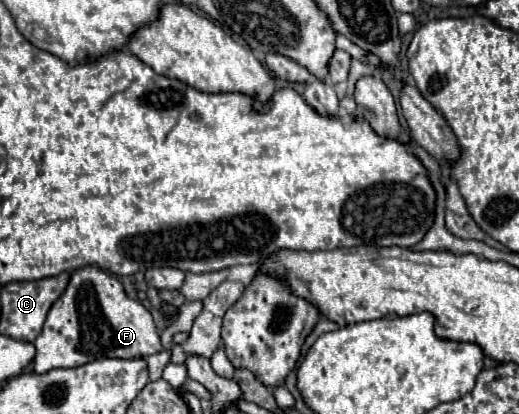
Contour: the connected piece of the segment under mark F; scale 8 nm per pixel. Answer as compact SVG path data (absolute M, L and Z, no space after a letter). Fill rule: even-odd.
M83 266L71 274L65 292L51 306L43 332L37 336L33 344L37 350L33 372L37 374L45 374L47 370L53 370L53 368L83 366L97 358L139 358L139 356L145 358L149 354L163 350L153 316L147 312L147 308L141 302L129 298L123 290L123 284L115 276L109 276L97 266Z

